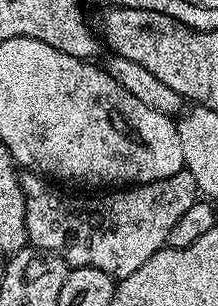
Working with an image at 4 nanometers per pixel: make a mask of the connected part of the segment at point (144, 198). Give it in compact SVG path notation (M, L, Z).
M185 170L172 174L172 178L160 178L156 182L148 182L147 184L136 184L133 186L123 187L121 190L110 190L107 196L73 196L70 192L65 192L65 187L59 186L57 183L51 182L47 177L41 174L26 174L21 177L22 189L24 190L24 198L26 199L26 238L33 247L41 248L47 252L56 252L59 256L63 256L67 265L83 268L84 266L92 266L96 270L104 270L104 274L121 278L132 274L132 270L140 270L140 266L144 266L144 262L148 262L148 258L152 258L152 254L159 252L161 248L167 247L166 239L172 231L172 226L176 226L176 221L191 208L200 198L198 187L196 186L196 178L192 178L192 174Z

